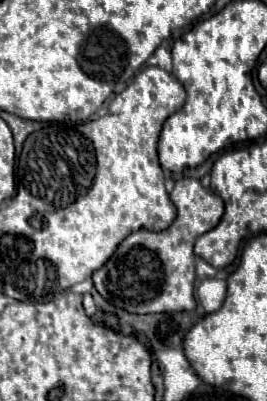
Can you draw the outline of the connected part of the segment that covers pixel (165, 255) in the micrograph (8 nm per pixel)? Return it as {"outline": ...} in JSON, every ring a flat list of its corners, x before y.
{"outline":[[179,178,171,190,171,200,177,206,175,222,161,232,137,230,129,234,115,254,93,274,97,292,117,308,133,314,181,312,193,310,195,282,195,240,215,228,223,216,223,200,205,190,197,178]]}

